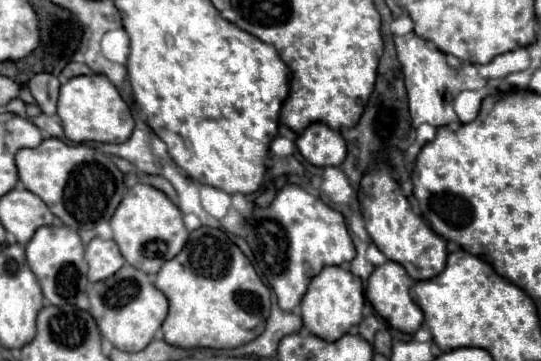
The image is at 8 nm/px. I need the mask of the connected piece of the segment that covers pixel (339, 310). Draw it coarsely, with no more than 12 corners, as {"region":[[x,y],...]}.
{"region":[[327,266],[301,302],[303,326],[335,342],[361,322],[361,278]]}

